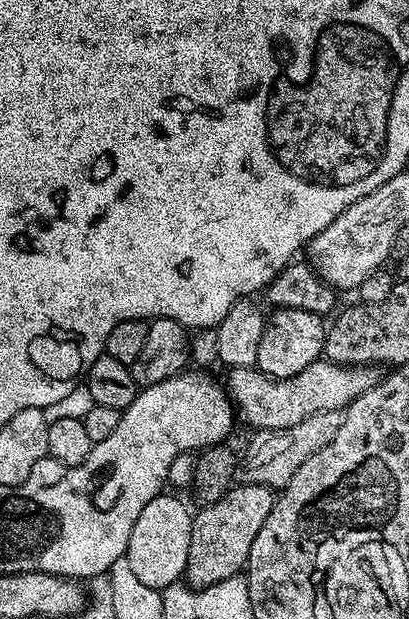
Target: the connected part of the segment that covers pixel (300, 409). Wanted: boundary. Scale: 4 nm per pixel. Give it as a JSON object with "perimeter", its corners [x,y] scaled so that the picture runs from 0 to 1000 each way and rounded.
{"perimeter":[[[778,582],[709,611],[665,611],[626,591],[575,591],[545,611],[545,622],[587,680],[592,675],[621,696],[680,695],[714,691],[731,679],[780,666],[841,664],[856,649],[922,622],[927,604],[917,599],[912,591],[831,591],[824,585]]]}

